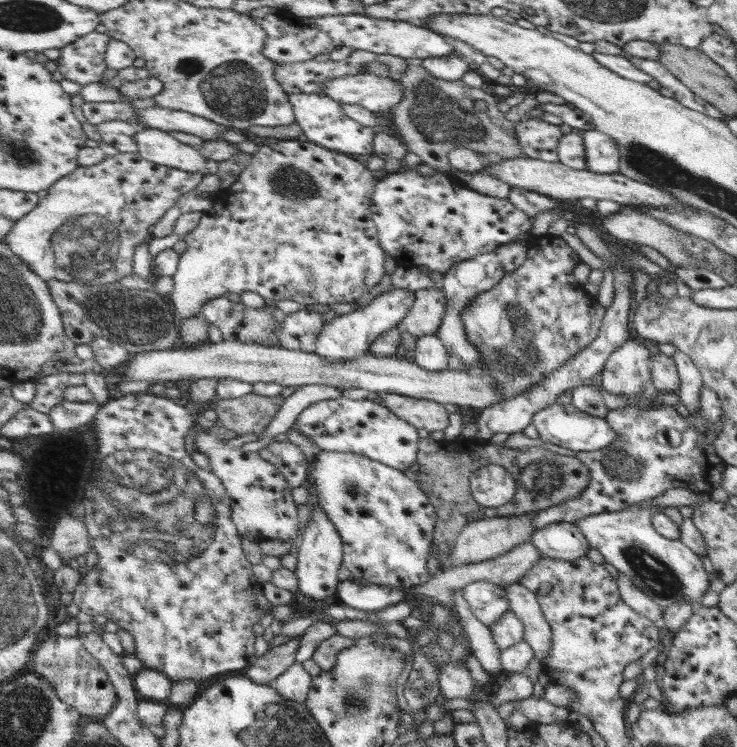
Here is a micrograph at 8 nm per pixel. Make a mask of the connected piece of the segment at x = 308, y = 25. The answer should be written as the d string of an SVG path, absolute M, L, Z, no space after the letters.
M276 7L257 8L251 10L250 15L267 29L269 37L264 51L279 65L283 62L308 62L320 54L334 52L343 45L358 50L402 56L410 60L446 58L456 54L449 38L417 21L384 20L365 14L301 18L288 9Z

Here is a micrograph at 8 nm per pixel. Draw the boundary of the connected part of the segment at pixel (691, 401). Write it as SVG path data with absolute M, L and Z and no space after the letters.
M678 348L671 357L674 359L680 379L679 387L676 390L680 396L680 402L686 406L690 415L697 415L700 408L700 391L704 386L701 372L692 359Z

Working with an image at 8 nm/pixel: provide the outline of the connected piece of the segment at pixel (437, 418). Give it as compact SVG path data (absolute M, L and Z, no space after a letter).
M383 393L381 403L404 420L411 421L418 429L426 429L430 433L444 432L450 426L450 412L446 405L435 400Z

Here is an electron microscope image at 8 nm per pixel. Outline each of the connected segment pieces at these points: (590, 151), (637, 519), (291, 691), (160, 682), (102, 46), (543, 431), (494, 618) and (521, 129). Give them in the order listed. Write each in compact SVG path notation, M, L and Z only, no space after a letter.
M596 129L581 133L583 135L583 143L586 145L586 170L602 175L617 173L618 152L615 140Z
M662 507L649 509L624 509L618 512L604 511L600 515L588 515L577 522L589 548L601 551L605 562L633 580L652 602L663 609L674 602L689 600L691 604L702 605L704 594L708 592L709 581L713 577L705 560L686 546L680 539L672 540L660 536L655 531L651 518Z
M297 663L272 682L272 686L277 688L284 697L306 703L311 696L312 687L315 686L315 677L303 664Z
M146 668L134 677L139 695L143 700L160 702L171 699L175 682L168 675Z
M94 31L61 49L61 57L58 59L60 72L66 79L84 87L103 82L109 68L107 52L112 39L107 32Z
M556 402L550 407L540 409L535 415L533 424L536 426L542 441L551 442L574 451L590 452L600 450L609 447L610 443L618 439L618 435L614 433L614 430L610 428L605 419L583 413L573 402L566 405Z
M488 581L473 582L463 592L470 601L474 614L490 628L511 610L507 589L499 584Z
M522 118L517 122L516 130L529 158L560 162L559 147L565 135L560 125L543 118Z

